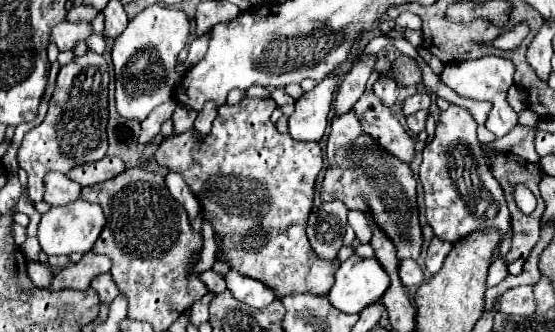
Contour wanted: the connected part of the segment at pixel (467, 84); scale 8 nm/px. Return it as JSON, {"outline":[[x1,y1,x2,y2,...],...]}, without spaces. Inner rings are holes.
{"outline":[[487,55,487,57,481,57,481,59,447,65,441,73,441,81,461,97,476,99,477,101,489,101,495,107,500,107,500,114,489,114,485,126,496,138,501,138,518,123,518,114,507,102,507,91,513,85,513,69,515,69,515,65,509,59,497,57,497,55],[500,118,503,121,512,120,512,122,500,122]]}

